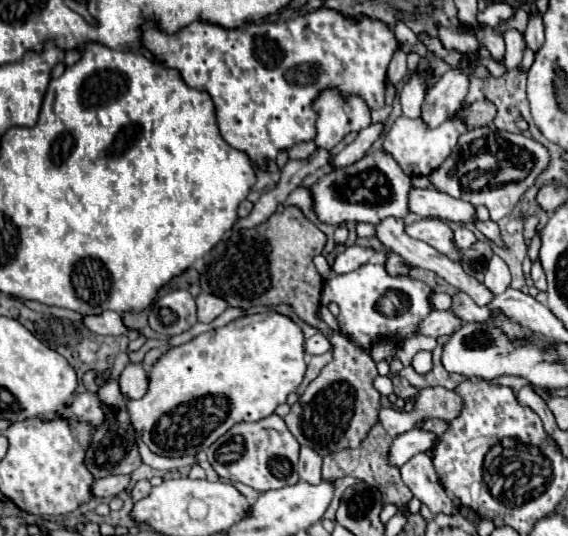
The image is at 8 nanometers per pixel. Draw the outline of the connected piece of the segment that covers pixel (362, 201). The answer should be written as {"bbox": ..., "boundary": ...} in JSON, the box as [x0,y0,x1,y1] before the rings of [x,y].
{"bbox":[311,149,411,225],"boundary":[[[377,149],[349,167],[327,173],[311,187],[311,191],[317,217],[323,223],[341,225],[347,221],[365,221],[375,225],[387,217],[407,217],[407,195],[411,187],[411,177],[403,173],[395,159],[391,159],[391,155],[387,155],[383,149]]]}

